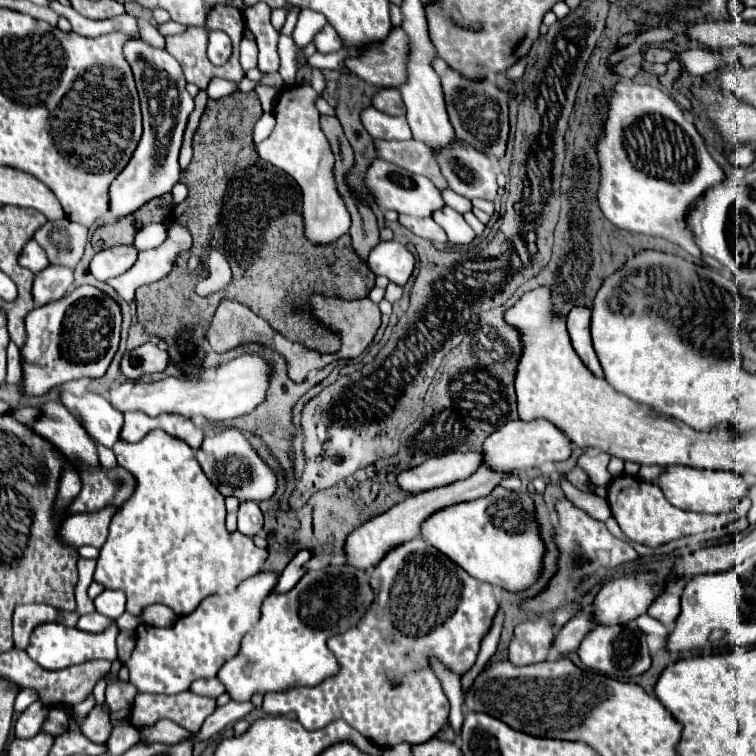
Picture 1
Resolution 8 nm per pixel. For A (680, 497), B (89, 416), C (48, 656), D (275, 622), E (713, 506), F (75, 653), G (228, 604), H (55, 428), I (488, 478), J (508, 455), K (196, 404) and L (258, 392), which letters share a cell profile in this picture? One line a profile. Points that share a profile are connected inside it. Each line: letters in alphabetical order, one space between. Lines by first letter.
A E
B
C F
D
G
H
I
J
K L

